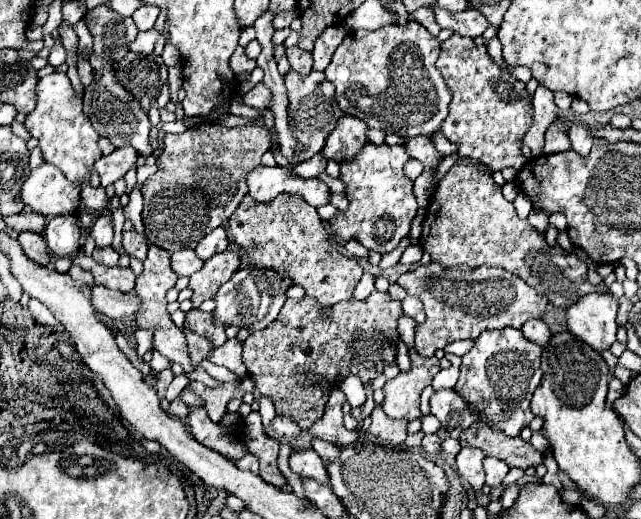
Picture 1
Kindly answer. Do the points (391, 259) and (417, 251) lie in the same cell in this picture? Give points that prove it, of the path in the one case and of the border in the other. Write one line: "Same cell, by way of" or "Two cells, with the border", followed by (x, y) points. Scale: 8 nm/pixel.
Two cells, with the border (399, 263), (402, 253), (408, 246), (412, 244)

